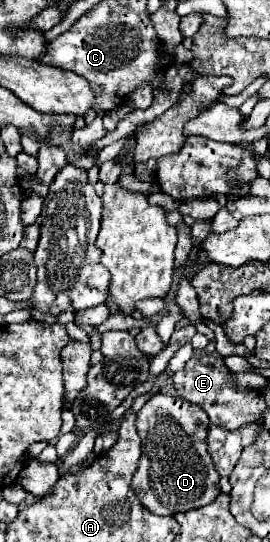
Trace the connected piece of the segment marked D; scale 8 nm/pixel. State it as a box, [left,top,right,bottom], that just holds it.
[133,395,219,515]

